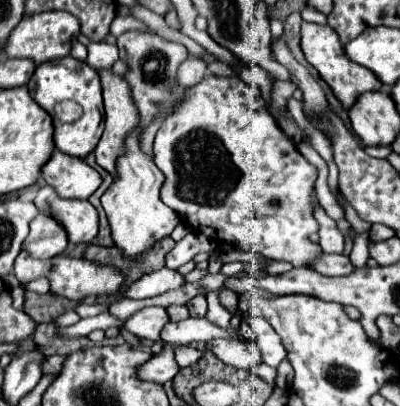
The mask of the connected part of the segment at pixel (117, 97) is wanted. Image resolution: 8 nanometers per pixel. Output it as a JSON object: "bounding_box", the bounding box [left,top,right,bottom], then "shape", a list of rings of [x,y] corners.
{"bounding_box":[95,71,139,175],"shape":[[[99,71],[99,75],[105,99],[105,131],[95,149],[95,157],[97,163],[113,175],[115,159],[123,151],[123,139],[139,123],[139,113],[123,77],[113,71]]]}

